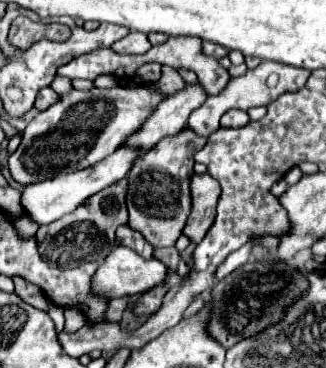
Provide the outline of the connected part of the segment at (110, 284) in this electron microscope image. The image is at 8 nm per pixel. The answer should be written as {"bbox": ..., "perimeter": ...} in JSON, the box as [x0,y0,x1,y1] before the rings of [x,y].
{"bbox":[92,246,168,298],"perimeter":[[[118,246],[110,252],[110,256],[96,270],[96,274],[92,278],[92,290],[100,292],[102,296],[108,296],[108,298],[122,298],[122,296],[134,298],[136,294],[146,292],[146,290],[158,286],[160,282],[164,282],[166,272],[168,272],[168,266],[164,262],[160,262],[156,258],[144,260],[134,250]]]}

